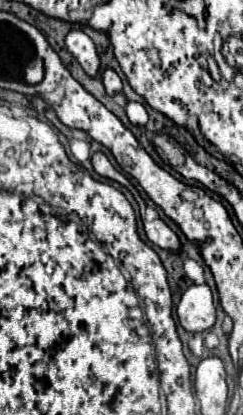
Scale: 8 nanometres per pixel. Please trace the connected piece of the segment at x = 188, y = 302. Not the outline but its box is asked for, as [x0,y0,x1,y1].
[177,284,215,332]

